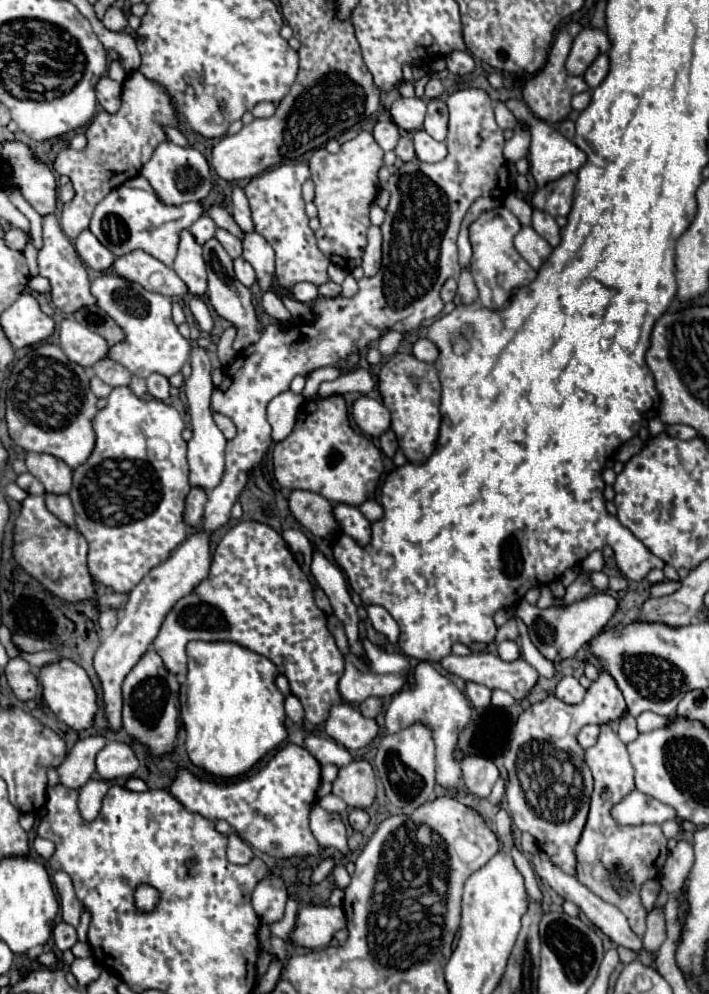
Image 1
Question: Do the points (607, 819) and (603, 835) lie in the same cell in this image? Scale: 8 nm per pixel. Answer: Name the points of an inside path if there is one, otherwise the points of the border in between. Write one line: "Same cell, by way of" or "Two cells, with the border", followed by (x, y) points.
Same cell, by way of (611, 828)

